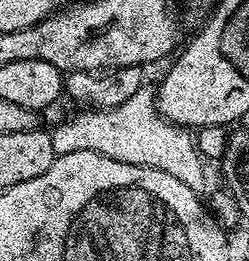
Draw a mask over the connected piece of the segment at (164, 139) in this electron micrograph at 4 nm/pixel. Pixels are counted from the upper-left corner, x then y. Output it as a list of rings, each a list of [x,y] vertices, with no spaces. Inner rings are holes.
[[[143,84],[132,97],[111,109],[90,109],[82,112],[86,113],[76,115],[51,130],[56,155],[96,152],[124,164],[159,169],[182,181],[196,194],[205,194],[206,165],[196,150],[195,140],[189,130],[169,122],[160,114],[156,105],[156,87],[153,84]]]

